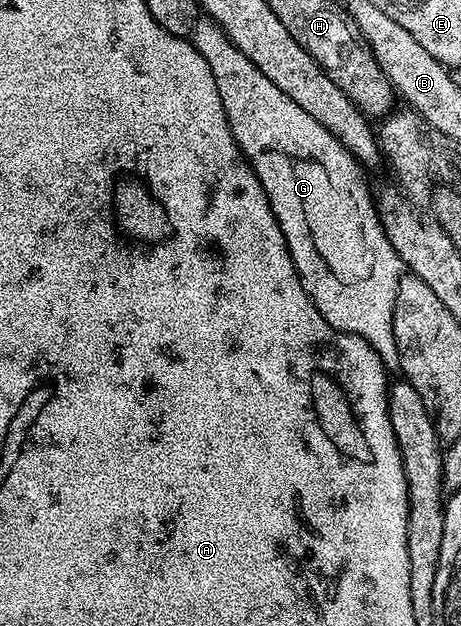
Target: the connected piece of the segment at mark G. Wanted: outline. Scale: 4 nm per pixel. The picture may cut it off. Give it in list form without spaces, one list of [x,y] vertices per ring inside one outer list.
[[[207,16],[198,17],[191,35],[191,45],[196,48],[199,56],[203,56],[205,69],[211,72],[214,91],[221,97],[221,113],[229,122],[233,138],[240,146],[242,154],[249,159],[250,166],[259,176],[259,180],[263,184],[263,192],[267,192],[271,212],[287,240],[287,248],[291,252],[291,260],[297,269],[297,275],[300,276],[315,308],[319,308],[323,320],[327,320],[327,324],[331,324],[331,328],[367,340],[371,344],[371,348],[375,348],[375,352],[387,368],[396,367],[398,361],[397,345],[393,335],[393,301],[399,292],[399,280],[403,277],[403,263],[401,257],[395,252],[395,248],[391,248],[391,240],[387,238],[385,227],[381,224],[379,206],[373,203],[373,194],[369,191],[364,176],[361,175],[363,170],[357,159],[346,150],[345,145],[337,137],[331,132],[327,132],[327,128],[323,128],[323,124],[319,124],[319,120],[315,120],[315,116],[307,116],[307,112],[303,112],[303,108],[299,108],[299,104],[295,104],[291,100],[291,96],[279,92],[279,88],[275,88],[275,84],[271,84],[271,80],[267,80],[267,76],[263,76],[263,72],[259,72],[259,68],[255,68],[255,64],[251,60],[247,60],[247,56],[243,56],[243,52],[239,52],[239,48],[235,48],[235,44],[229,42],[229,37],[223,32],[223,28],[219,28],[219,24],[215,24]]]

